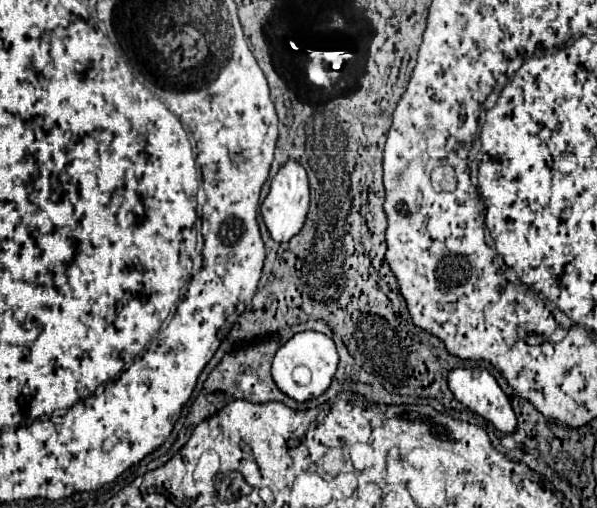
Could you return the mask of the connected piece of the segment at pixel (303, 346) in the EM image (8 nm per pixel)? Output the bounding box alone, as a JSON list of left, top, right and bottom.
[271,331,339,401]

